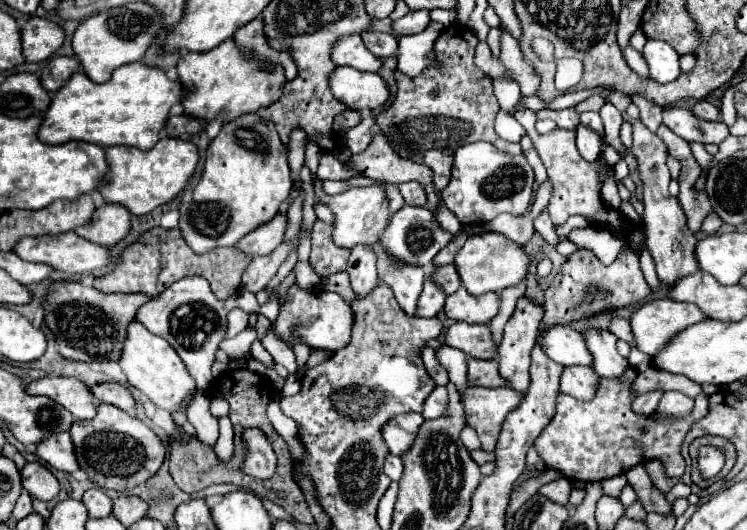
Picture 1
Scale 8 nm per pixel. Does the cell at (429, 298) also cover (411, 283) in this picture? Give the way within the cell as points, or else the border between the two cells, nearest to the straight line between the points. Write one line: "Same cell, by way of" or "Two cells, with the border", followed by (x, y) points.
Two cells, with the border (415, 317), (415, 313), (417, 313), (418, 309), (418, 294), (422, 293), (426, 272)

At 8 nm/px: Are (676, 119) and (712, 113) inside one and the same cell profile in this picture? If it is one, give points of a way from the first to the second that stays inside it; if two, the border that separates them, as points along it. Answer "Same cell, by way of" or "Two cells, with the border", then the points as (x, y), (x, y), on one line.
Two cells, with the border (667, 107), (689, 109), (689, 111), (693, 113), (695, 117), (698, 117), (700, 120), (720, 120)

